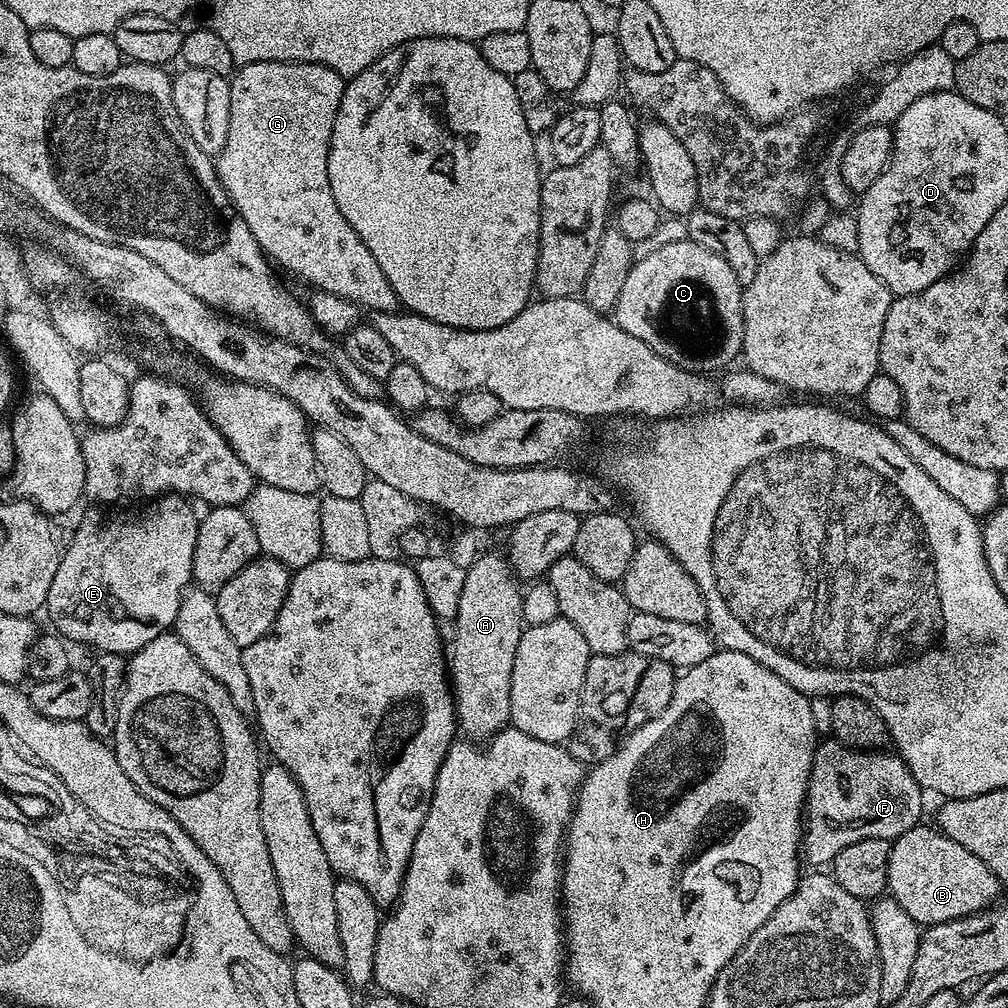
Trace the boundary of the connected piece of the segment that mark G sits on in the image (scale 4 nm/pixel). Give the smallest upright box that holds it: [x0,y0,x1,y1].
[214,62,401,314]

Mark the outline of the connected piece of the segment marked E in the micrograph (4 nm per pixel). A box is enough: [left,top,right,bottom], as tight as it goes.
[46,494,201,654]

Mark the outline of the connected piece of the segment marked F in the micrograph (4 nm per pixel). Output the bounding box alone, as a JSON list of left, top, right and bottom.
[802,738,924,866]

